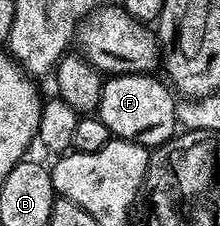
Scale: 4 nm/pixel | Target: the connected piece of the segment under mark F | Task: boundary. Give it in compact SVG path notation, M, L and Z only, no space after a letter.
M138 72L137 74L107 76L104 79L97 115L101 122L105 122L105 126L110 130L112 137L120 140L132 140L141 146L154 150L160 144L164 144L166 140L170 140L172 136L176 135L175 100L177 101L177 96L162 79L159 81L157 77L158 75L155 74Z

